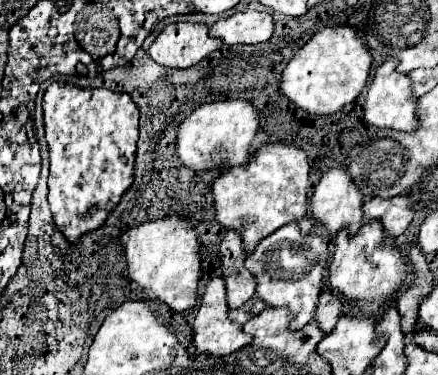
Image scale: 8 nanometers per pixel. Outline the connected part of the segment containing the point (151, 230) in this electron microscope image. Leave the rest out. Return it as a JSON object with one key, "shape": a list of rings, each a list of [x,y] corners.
{"shape":[[[163,215],[129,229],[123,237],[129,263],[129,277],[149,289],[173,311],[185,311],[197,303],[197,283],[201,271],[201,243],[193,225],[179,215]]]}

